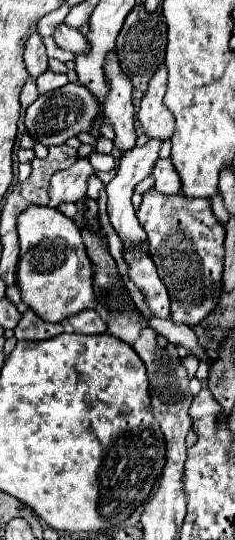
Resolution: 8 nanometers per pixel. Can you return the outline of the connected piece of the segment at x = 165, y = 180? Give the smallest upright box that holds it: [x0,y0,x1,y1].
[152,158,182,194]

